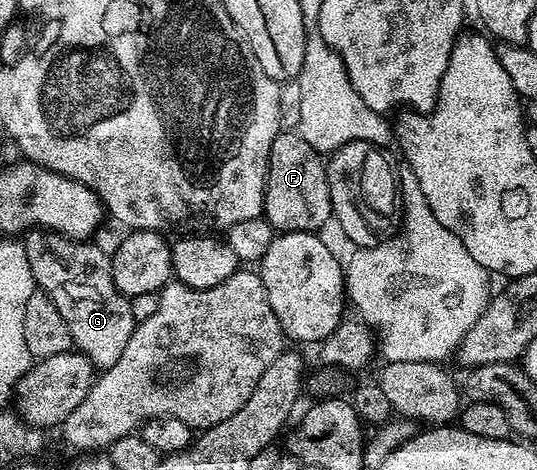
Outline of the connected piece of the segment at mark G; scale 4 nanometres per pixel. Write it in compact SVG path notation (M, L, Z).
M34 228L22 236L26 250L26 258L30 262L30 270L36 279L37 289L47 292L48 296L58 306L58 314L62 314L62 322L70 330L70 338L75 351L80 352L97 369L107 370L122 358L122 350L126 350L126 342L130 342L132 331L137 323L132 313L132 301L124 296L114 286L112 277L112 262L109 253L103 252L96 242L72 240L57 232L49 232L47 228Z

